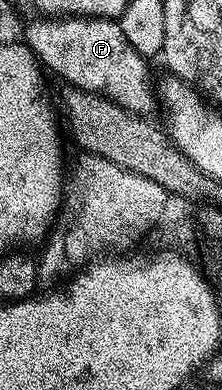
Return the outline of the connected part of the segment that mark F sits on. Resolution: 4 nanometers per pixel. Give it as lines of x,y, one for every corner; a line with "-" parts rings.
65,16
62,18
31,18
24,30
22,39
33,55
39,59
40,65
48,73
64,76
66,83
72,88
80,88
86,92
96,92
117,106
125,106
138,116
150,117
151,111
157,108
157,84
151,80
151,68
148,57
142,56
127,40
124,25
115,18
92,18
89,16

